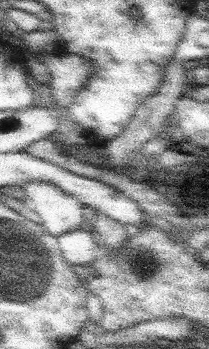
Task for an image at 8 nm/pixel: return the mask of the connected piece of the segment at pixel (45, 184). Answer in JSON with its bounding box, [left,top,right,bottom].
[23,180,87,236]

